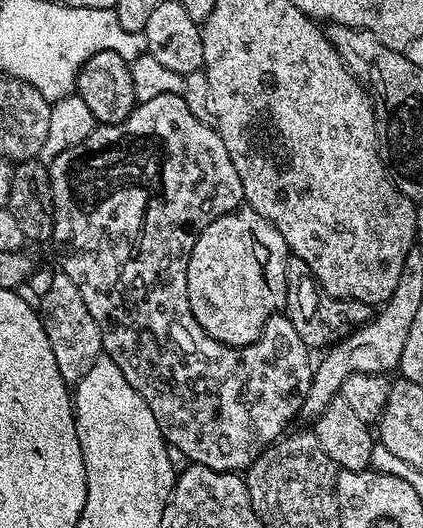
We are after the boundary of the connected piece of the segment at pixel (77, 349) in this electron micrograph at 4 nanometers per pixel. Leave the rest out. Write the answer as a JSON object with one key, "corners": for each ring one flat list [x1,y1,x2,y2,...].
{"corners":[[56,272,48,291,44,290,39,309,42,311,46,336,50,340,50,348,54,348,54,358,58,360,58,370,69,384,75,384,94,368,94,364,102,357,104,341,100,335,100,325,90,314,82,292,74,280,67,278,62,272]]}

